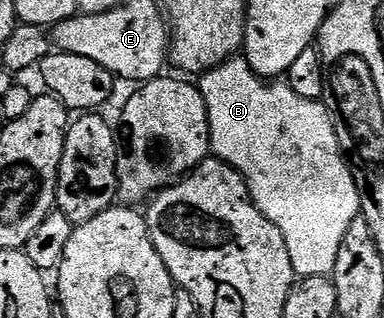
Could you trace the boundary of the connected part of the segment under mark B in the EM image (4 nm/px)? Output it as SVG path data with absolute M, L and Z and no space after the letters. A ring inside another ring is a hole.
M235 55L220 63L215 69L209 69L207 73L201 74L197 78L198 90L202 93L202 98L208 111L208 123L210 124L210 152L217 160L228 163L235 171L246 180L246 186L250 192L250 197L254 200L254 206L259 209L265 217L273 223L284 235L284 243L288 243L288 255L292 259L292 267L299 278L303 277L330 277L336 267L336 255L340 255L340 243L344 243L344 231L360 215L362 207L362 195L356 182L354 182L354 170L350 167L350 162L344 156L334 120L330 118L330 111L322 101L312 99L300 99L296 91L282 79L267 79L256 75L252 67L246 62L245 56Z

